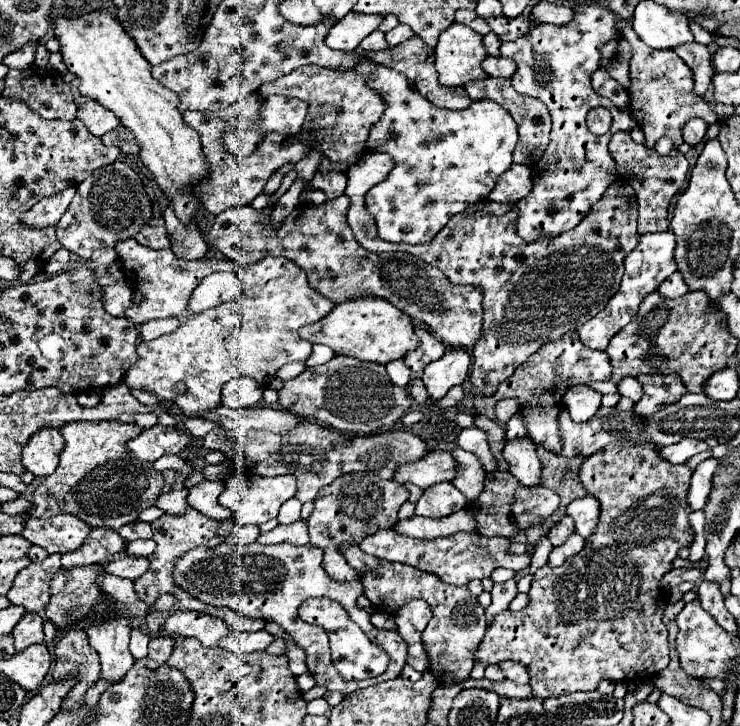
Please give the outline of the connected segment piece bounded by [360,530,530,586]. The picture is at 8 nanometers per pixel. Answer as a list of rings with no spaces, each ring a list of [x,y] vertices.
[[[382,530],[376,532],[372,536],[368,536],[366,540],[362,540],[360,548],[370,554],[376,556],[380,560],[388,560],[388,562],[402,562],[402,564],[410,564],[416,566],[418,570],[436,574],[442,582],[448,584],[456,584],[456,586],[464,586],[470,580],[484,580],[492,574],[492,570],[496,568],[510,568],[514,572],[524,570],[526,566],[530,566],[530,556],[528,554],[510,554],[510,542],[508,538],[502,536],[494,536],[494,538],[484,538],[476,532],[456,532],[452,536],[442,536],[442,538],[434,538],[434,540],[416,540],[416,538],[396,538],[394,530]]]

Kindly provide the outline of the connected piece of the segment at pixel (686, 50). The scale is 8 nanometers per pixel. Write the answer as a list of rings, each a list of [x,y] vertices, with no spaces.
[[[692,42],[692,44],[680,44],[680,48],[674,48],[674,50],[690,66],[690,70],[694,72],[694,92],[702,96],[708,90],[710,80],[714,76],[708,46]]]

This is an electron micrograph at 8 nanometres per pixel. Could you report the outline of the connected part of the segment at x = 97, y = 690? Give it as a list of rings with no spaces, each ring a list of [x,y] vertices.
[[[100,680],[96,686],[92,686],[88,692],[86,692],[86,698],[84,698],[84,704],[88,704],[88,708],[94,708],[98,704],[98,698],[100,694],[110,686],[110,682],[106,680]]]

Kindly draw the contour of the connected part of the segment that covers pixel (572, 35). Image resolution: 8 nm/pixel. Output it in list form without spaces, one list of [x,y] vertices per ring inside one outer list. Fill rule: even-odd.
[[[600,2],[578,4],[572,12],[574,16],[568,24],[536,24],[528,36],[520,36],[520,40],[504,42],[500,46],[500,54],[518,64],[510,80],[516,92],[536,96],[552,114],[550,144],[532,170],[534,188],[518,202],[520,218],[516,228],[526,242],[534,242],[540,236],[556,236],[580,224],[604,190],[618,178],[616,164],[608,152],[610,136],[618,130],[634,130],[636,126],[630,110],[618,110],[608,98],[598,96],[590,84],[592,72],[600,66],[604,44],[618,34],[616,14]],[[596,106],[608,108],[614,118],[614,126],[604,136],[592,134],[586,126],[586,114]]]

